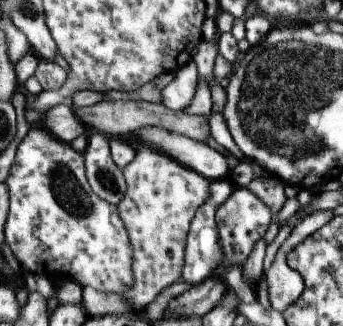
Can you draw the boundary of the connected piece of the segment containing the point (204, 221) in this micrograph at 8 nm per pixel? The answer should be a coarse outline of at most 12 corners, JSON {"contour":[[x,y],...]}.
{"contour":[[211,182],[194,212],[184,246],[181,282],[200,284],[222,254],[215,209],[232,193]]}

